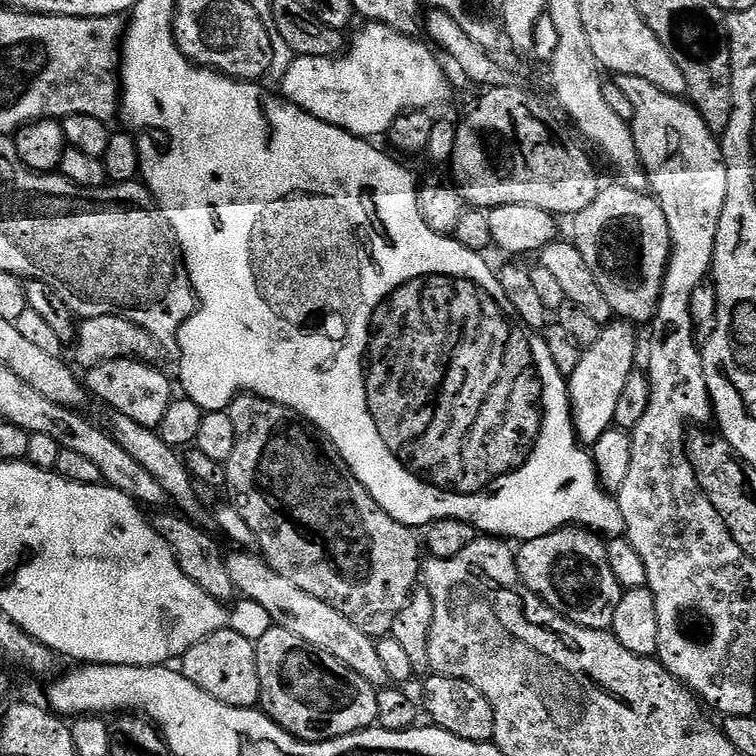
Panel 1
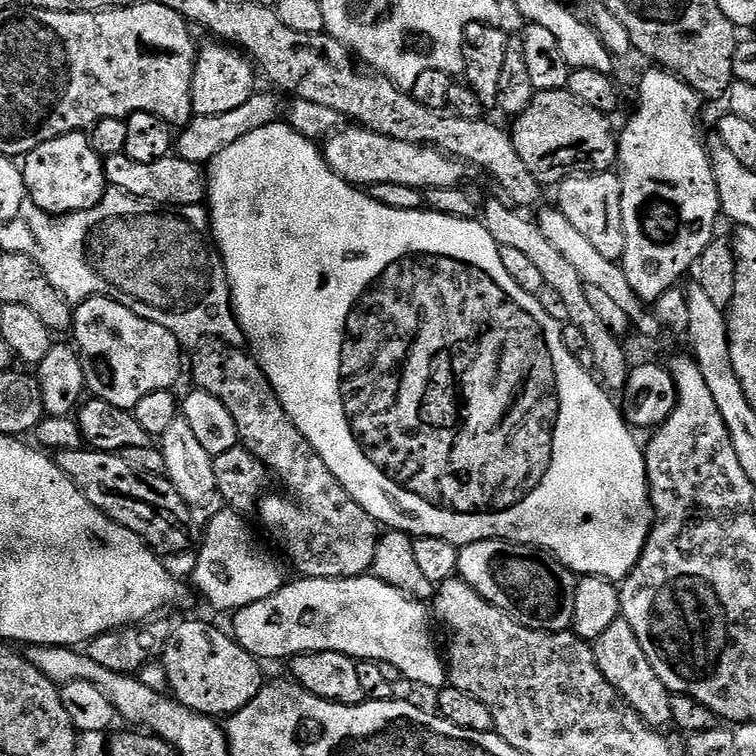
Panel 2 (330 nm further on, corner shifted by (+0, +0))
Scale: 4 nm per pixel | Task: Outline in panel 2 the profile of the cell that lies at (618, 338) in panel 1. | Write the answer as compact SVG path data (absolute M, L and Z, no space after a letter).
M656 66L651 69L640 80L640 97L636 100L636 113L628 120L628 125L618 136L618 175L622 186L622 220L624 222L624 273L630 286L634 286L634 294L645 302L654 302L662 293L671 288L677 287L681 283L680 279L684 275L693 271L694 265L699 261L700 255L706 250L708 243L717 235L716 219L721 219L720 199L718 198L718 186L714 182L714 170L712 169L712 158L709 145L704 144L700 137L700 120L696 117L696 111L702 104L702 98L685 80L679 76L672 75L671 72Z

